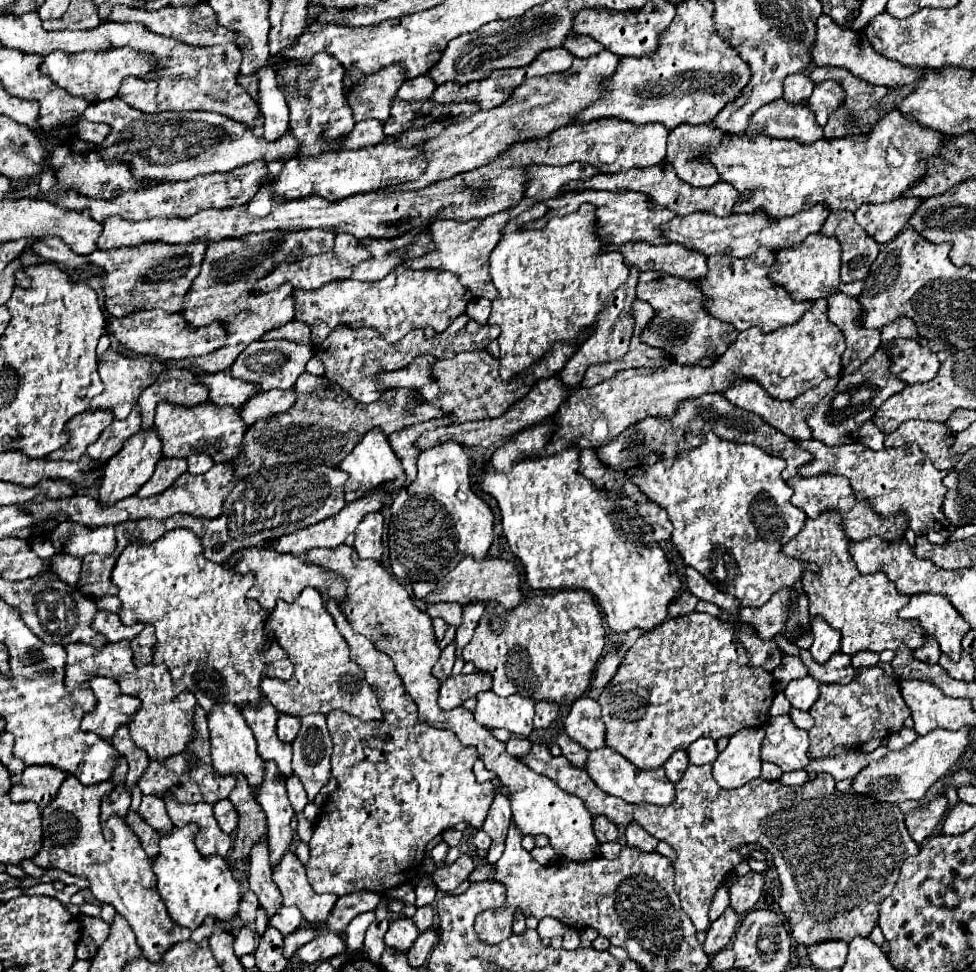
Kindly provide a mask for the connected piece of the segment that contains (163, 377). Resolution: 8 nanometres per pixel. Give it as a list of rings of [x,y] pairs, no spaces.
[[[167,362],[167,366],[167,372],[161,372],[157,382],[145,388],[145,392],[139,396],[137,404],[143,418],[143,428],[153,426],[155,406],[161,400],[195,406],[209,398],[209,388],[205,388],[205,384],[199,382],[199,374],[195,374],[191,368],[179,368],[171,362]]]

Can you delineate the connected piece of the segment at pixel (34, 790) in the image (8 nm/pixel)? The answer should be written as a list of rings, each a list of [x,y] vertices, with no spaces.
[[[25,768],[21,772],[21,782],[13,784],[9,796],[13,802],[35,802],[41,808],[57,794],[65,772],[59,768]]]

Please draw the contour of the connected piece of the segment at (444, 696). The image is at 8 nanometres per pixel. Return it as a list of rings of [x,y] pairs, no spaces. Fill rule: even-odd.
[[[471,672],[471,674],[459,674],[449,676],[443,680],[439,688],[439,706],[443,710],[451,710],[461,706],[467,698],[477,696],[483,690],[491,688],[491,678],[487,672]]]

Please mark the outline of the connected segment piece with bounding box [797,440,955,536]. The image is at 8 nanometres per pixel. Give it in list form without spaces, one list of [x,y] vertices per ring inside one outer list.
[[[819,440],[797,442],[801,448],[813,454],[813,462],[799,470],[801,476],[819,476],[827,472],[835,472],[839,476],[849,478],[859,500],[869,500],[873,510],[891,516],[895,512],[905,510],[909,516],[909,528],[917,536],[927,536],[927,530],[937,530],[939,534],[949,534],[955,526],[949,524],[947,516],[941,512],[941,500],[945,500],[945,470],[937,470],[929,458],[923,456],[917,444],[905,444],[899,448],[883,448],[871,450],[861,442],[843,444],[837,448],[829,448]]]

